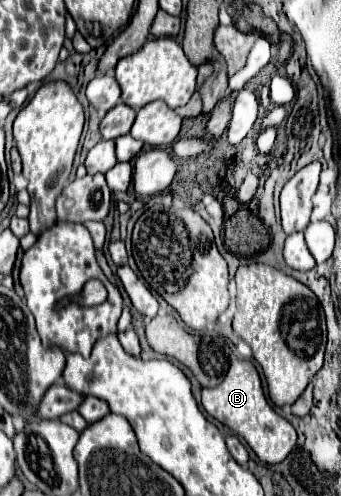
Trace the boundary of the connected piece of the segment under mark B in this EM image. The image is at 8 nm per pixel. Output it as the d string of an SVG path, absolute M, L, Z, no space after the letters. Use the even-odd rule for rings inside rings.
M248 360L230 362L226 378L216 388L202 388L202 406L212 418L228 426L234 434L242 436L248 442L248 446L256 452L256 456L266 464L282 462L296 444L294 426L270 408L262 392L260 376L254 364Z

